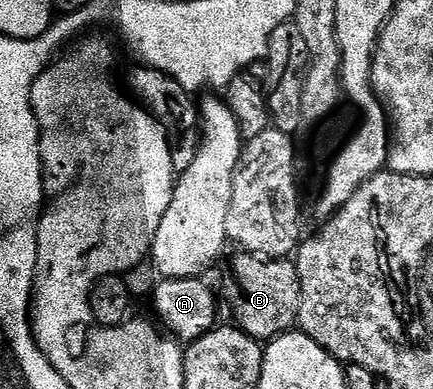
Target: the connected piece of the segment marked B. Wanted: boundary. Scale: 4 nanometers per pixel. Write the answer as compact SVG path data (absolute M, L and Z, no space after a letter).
M289 260L245 261L249 262L238 268L237 275L226 280L225 298L233 309L236 329L248 338L265 344L294 329L294 312L297 308L294 263Z

